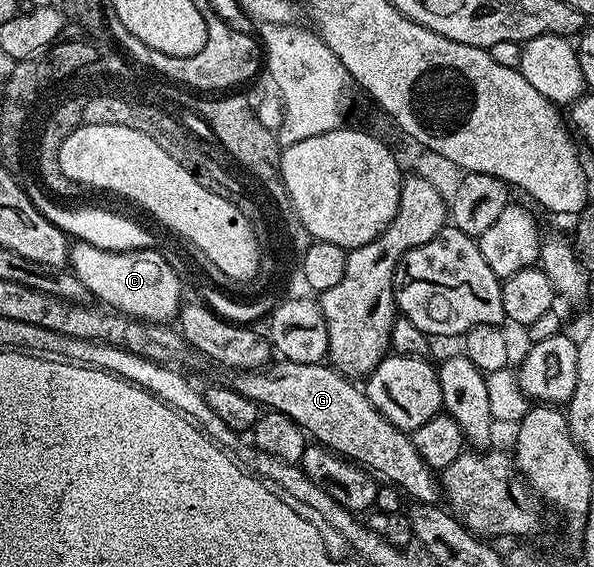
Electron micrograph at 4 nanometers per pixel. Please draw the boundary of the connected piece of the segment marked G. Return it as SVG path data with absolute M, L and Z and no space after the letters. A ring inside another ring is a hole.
M282 359L272 360L262 369L240 369L230 374L229 384L245 399L253 399L261 407L284 413L293 419L323 448L362 465L384 482L398 486L412 502L433 505L440 500L441 485L436 470L430 469L417 455L410 436L404 430L393 427L377 407L359 389L354 380L343 376L327 363L293 363Z

